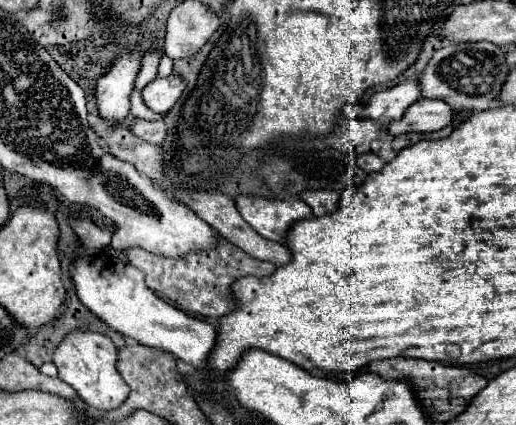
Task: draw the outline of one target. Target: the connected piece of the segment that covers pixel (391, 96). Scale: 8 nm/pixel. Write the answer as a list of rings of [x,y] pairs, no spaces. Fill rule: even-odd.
[[[417,80],[401,82],[393,88],[377,92],[369,98],[365,106],[365,116],[355,119],[370,118],[373,122],[385,126],[389,120],[399,120],[403,112],[421,96],[421,88]]]

